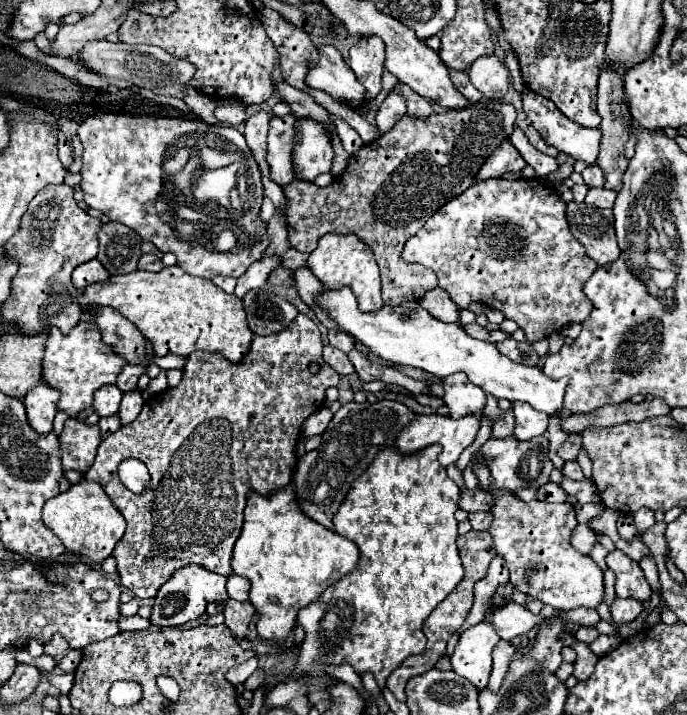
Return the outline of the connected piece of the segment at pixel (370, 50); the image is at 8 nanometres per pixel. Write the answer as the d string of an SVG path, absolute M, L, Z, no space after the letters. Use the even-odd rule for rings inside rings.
M379 37L361 39L349 49L349 67L357 75L359 83L367 89L367 99L373 99L381 91L381 71L385 63L385 43Z

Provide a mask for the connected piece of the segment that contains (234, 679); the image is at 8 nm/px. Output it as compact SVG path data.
M253 657L253 659L249 659L249 661L241 663L241 665L231 667L231 669L225 673L225 679L227 679L231 685L241 685L241 683L247 681L247 677L249 677L255 669L257 669L257 659Z

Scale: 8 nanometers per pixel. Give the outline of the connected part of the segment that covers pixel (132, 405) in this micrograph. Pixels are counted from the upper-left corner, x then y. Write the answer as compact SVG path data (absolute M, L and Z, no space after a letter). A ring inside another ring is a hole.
M131 391L131 395L123 395L121 407L119 407L119 419L121 425L131 423L143 409L143 399L141 399L141 391Z

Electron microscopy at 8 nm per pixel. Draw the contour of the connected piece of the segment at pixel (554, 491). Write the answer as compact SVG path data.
M549 481L537 489L537 501L547 501L547 503L563 503L567 501L567 493L559 489L557 483Z

